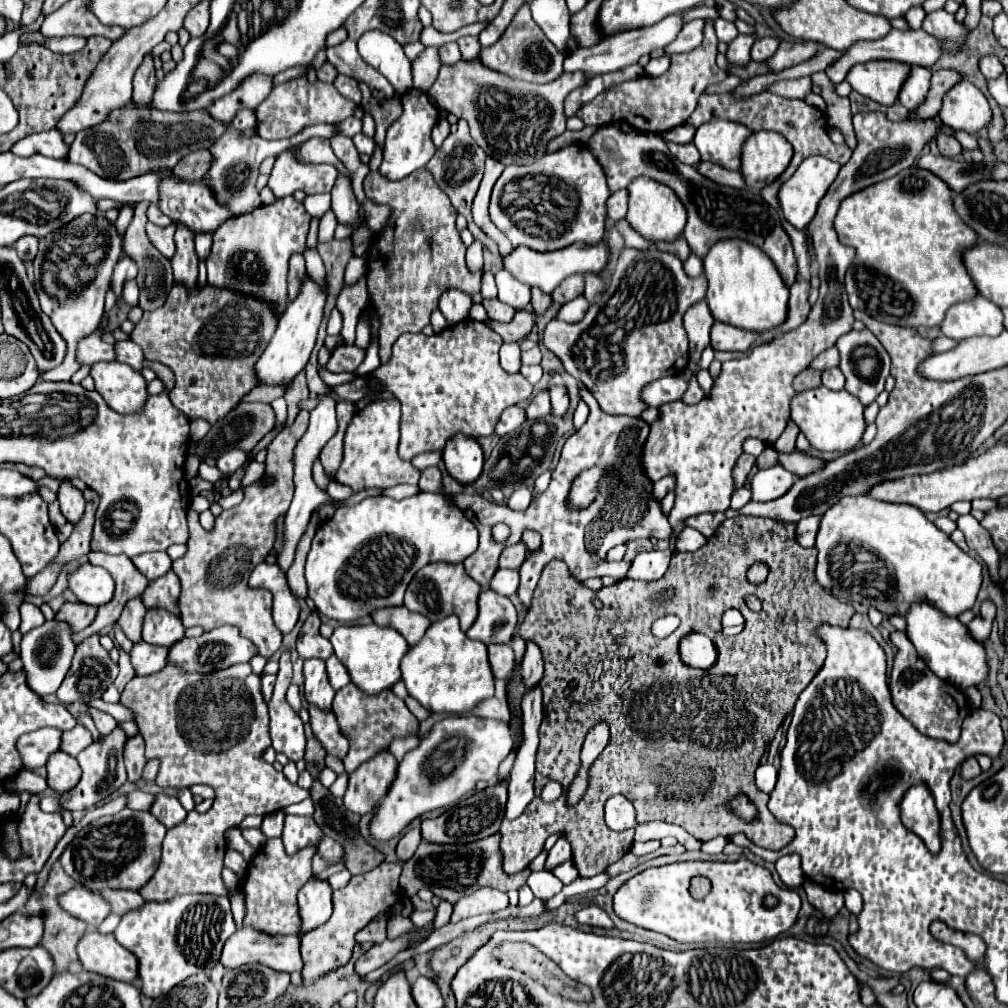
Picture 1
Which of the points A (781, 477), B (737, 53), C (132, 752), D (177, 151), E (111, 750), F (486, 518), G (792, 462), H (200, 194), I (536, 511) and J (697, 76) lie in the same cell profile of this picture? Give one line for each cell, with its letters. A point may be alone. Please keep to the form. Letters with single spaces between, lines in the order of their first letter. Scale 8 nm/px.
A
B
C
D
E
F I
G
H
J

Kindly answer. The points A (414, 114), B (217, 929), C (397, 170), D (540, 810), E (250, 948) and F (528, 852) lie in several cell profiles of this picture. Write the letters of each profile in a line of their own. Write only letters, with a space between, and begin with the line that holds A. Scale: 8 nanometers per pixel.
A C
B
D F
E

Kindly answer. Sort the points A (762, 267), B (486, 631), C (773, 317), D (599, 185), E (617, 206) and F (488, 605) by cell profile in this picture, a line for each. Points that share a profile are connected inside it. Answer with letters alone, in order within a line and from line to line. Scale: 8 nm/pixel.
A C
B F
D
E

